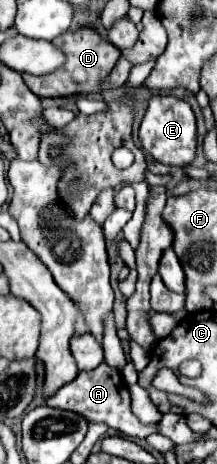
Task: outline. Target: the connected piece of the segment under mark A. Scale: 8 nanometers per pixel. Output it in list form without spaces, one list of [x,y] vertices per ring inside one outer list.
[[[106,363],[98,365],[92,371],[80,373],[74,381],[60,387],[46,401],[46,405],[66,409],[66,411],[76,411],[76,413],[84,415],[92,423],[106,423],[108,427],[118,429],[118,431],[122,431],[124,435],[130,435],[130,437],[146,439],[148,435],[158,433],[158,425],[144,425],[144,423],[140,423],[140,419],[136,419],[136,415],[130,409],[130,395],[128,395],[126,383],[122,381],[122,377],[114,369],[108,369]]]

